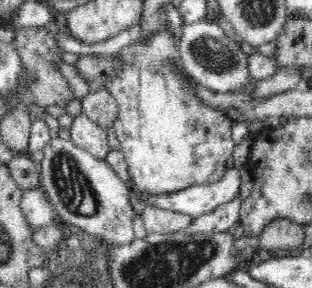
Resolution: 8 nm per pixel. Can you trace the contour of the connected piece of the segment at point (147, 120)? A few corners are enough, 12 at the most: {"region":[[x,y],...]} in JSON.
{"region":[[176,40],[120,52],[106,89],[135,190],[218,182],[232,118]]}

